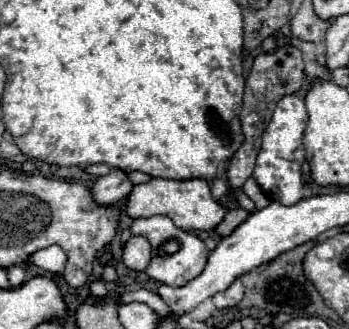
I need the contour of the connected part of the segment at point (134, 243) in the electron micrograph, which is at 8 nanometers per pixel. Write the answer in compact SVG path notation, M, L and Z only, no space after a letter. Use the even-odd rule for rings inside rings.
M132 236L124 248L124 264L130 270L142 272L150 262L150 242L144 236Z

